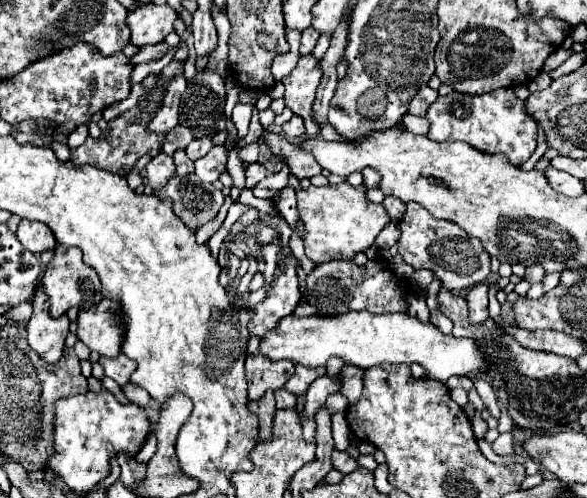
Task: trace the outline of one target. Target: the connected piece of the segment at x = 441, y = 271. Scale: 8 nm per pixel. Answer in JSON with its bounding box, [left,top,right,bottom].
[399,203,491,291]

